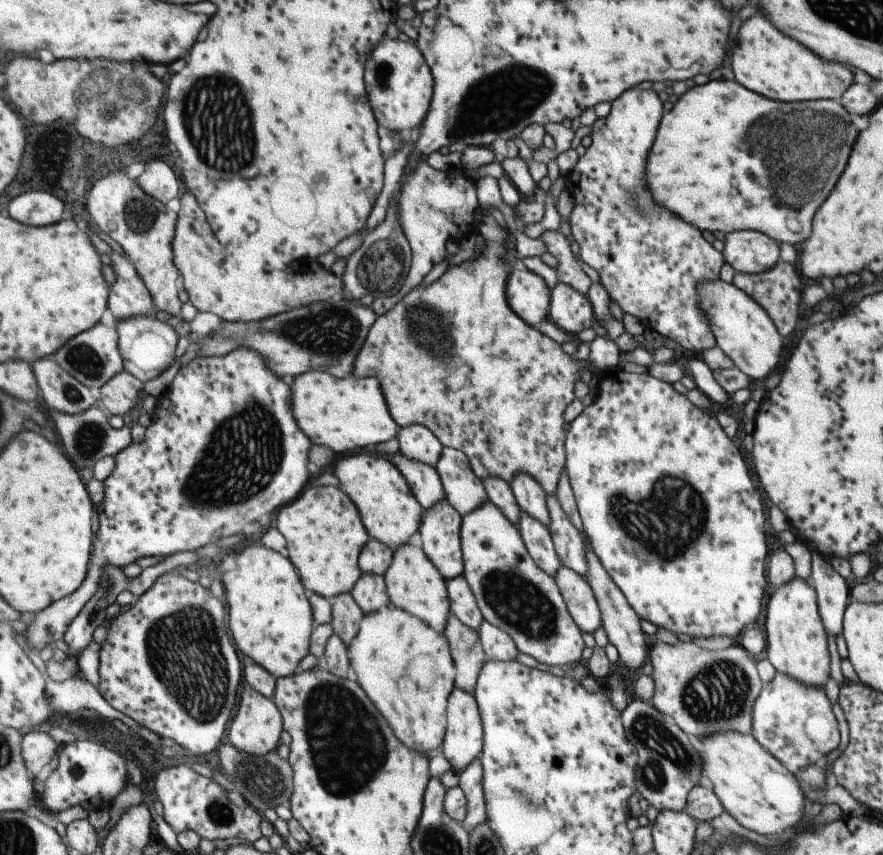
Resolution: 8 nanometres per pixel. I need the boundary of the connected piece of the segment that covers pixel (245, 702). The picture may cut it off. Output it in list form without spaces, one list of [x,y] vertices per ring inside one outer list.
[[[246,684],[242,690],[241,706],[233,725],[229,728],[227,742],[233,744],[237,750],[243,750],[252,756],[266,756],[269,752],[277,751],[281,744],[281,734],[284,731],[284,718],[273,699],[257,692],[255,688]]]

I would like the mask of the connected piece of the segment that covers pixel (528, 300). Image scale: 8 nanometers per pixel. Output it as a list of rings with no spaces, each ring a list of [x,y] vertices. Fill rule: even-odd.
[[[511,268],[503,290],[509,310],[525,324],[535,326],[537,322],[547,319],[550,290],[537,274],[524,268]]]

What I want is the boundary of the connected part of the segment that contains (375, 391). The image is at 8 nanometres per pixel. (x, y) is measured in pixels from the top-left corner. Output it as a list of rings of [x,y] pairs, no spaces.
[[[309,371],[296,377],[292,382],[292,404],[294,418],[300,424],[301,430],[312,440],[313,444],[330,447],[335,454],[353,453],[367,446],[373,448],[376,444],[389,442],[397,438],[399,427],[389,410],[381,380],[375,377],[353,377],[340,379],[325,371]]]

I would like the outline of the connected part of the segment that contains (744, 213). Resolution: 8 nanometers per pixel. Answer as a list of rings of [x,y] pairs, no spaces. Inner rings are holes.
[[[725,77],[717,78],[717,80],[709,80],[703,85],[694,85],[688,88],[673,104],[669,112],[663,114],[660,118],[653,146],[649,148],[647,154],[647,162],[645,162],[645,180],[647,180],[647,188],[653,196],[653,200],[657,200],[657,204],[671,212],[673,216],[681,218],[683,222],[695,226],[700,232],[724,232],[729,233],[733,231],[750,230],[765,234],[767,238],[772,238],[779,242],[789,242],[789,244],[801,244],[805,242],[805,238],[809,238],[811,232],[811,220],[813,214],[817,210],[817,206],[827,198],[827,194],[831,192],[833,184],[837,182],[845,160],[849,156],[851,144],[855,140],[855,128],[851,126],[851,116],[847,116],[847,112],[837,104],[835,99],[817,99],[813,101],[803,102],[781,102],[772,101],[760,94],[747,90],[734,80],[727,80]],[[823,176],[827,176],[827,184],[825,188],[819,190],[807,190],[807,188],[821,188],[823,186]]]

